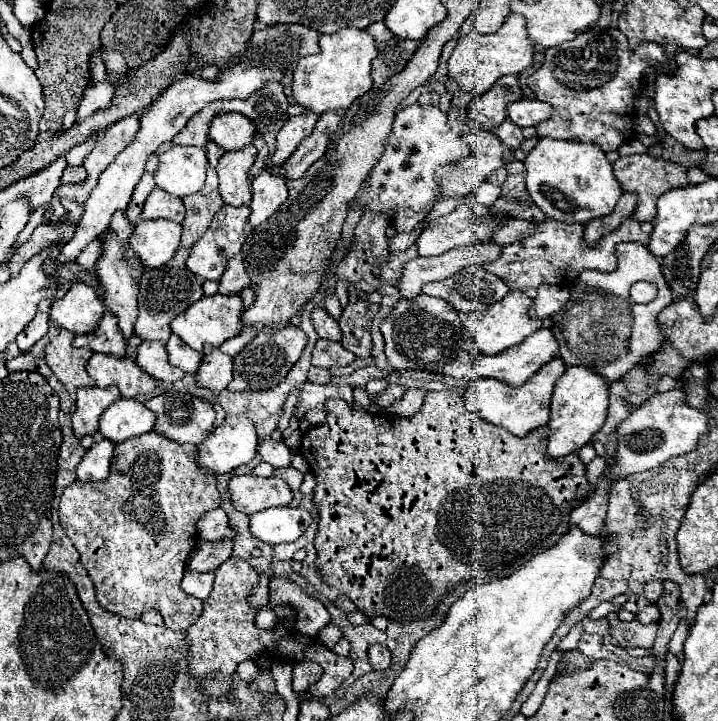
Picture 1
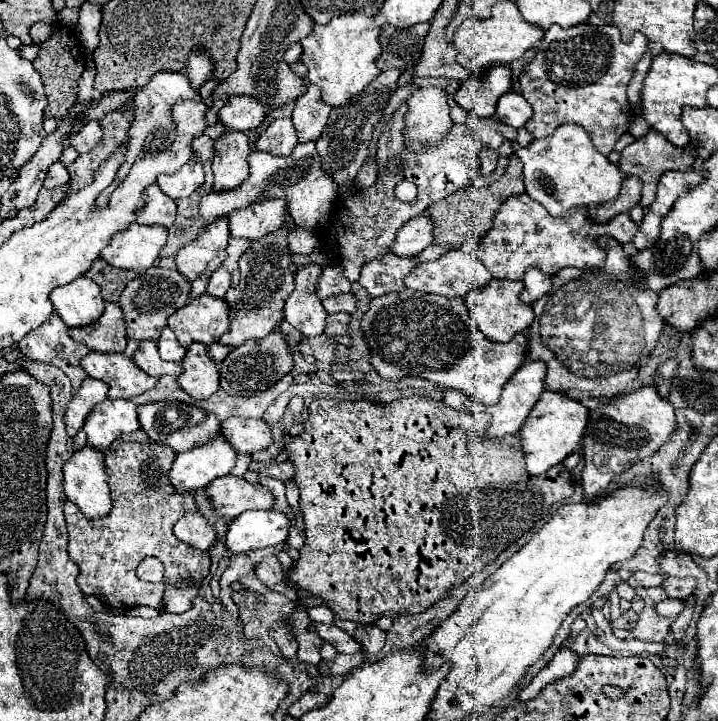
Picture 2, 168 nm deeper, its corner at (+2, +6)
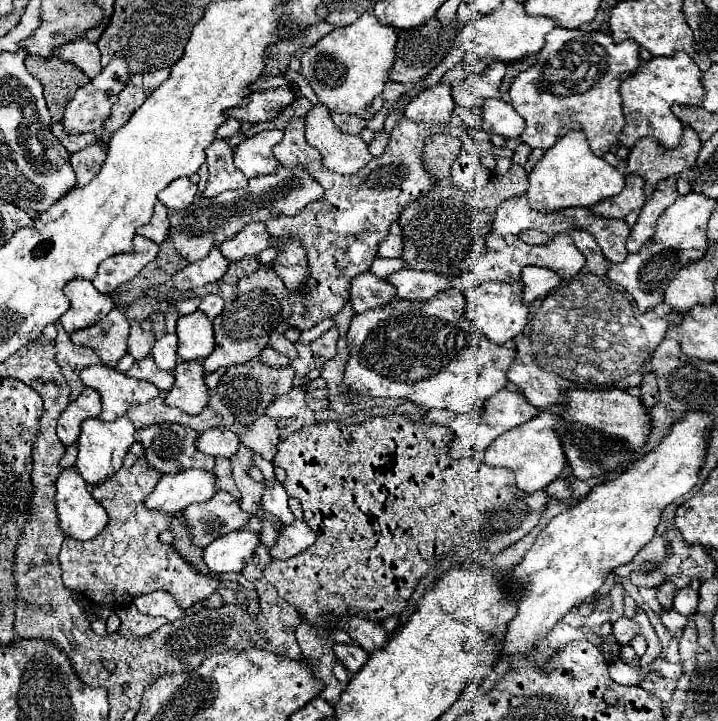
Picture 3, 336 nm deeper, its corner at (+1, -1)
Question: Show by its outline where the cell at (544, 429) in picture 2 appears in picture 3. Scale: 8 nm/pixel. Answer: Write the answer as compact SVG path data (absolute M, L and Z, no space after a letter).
M541 412L531 418L527 424L499 436L485 452L483 462L487 466L505 466L515 472L515 482L525 492L543 490L551 484L567 466L567 456L563 454L563 446L559 444L559 434L555 434L555 426L563 422L555 412Z

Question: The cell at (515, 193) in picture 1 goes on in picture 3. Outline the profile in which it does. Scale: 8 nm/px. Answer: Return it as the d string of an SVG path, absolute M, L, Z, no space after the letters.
M449 134L429 136L425 140L425 150L423 150L423 162L427 170L435 178L439 178L439 182L431 190L431 194L427 192L425 196L407 204L407 208L403 210L399 218L403 236L405 236L403 260L413 270L431 270L445 276L459 276L471 270L477 254L485 250L485 236L491 230L491 220L495 216L495 210L501 206L501 202L527 192L527 174L523 166L527 162L531 148L521 142L515 148L513 166L507 174L493 178L493 182L489 182L483 188L477 188L475 192L467 192L467 190L459 190L451 186L449 174L445 168L445 154L449 154L445 146L455 146L457 138L439 138L439 136L449 136Z

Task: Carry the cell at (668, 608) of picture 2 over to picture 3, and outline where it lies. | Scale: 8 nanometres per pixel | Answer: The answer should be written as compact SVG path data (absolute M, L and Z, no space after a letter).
M693 582L687 588L681 588L675 596L673 602L673 610L683 614L683 616L691 616L697 610L697 602L699 602L699 582Z

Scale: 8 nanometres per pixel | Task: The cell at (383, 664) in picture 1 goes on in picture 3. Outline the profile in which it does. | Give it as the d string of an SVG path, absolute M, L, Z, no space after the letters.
M349 618L347 622L347 634L351 640L355 640L367 654L375 652L377 648L383 648L389 640L389 634L379 622L369 622L363 618Z

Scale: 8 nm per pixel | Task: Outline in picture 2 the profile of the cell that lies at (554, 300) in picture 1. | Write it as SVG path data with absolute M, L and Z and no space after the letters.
M530 267L524 275L524 289L520 293L520 299L522 299L522 303L534 303L544 293L548 293L550 287L552 287L550 275L538 271L536 267Z

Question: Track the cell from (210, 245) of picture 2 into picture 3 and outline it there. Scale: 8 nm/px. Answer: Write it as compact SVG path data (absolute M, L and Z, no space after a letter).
M215 246L215 250L207 254L207 258L199 262L191 262L185 268L177 270L173 274L173 286L179 290L193 290L209 282L217 282L225 274L227 266L229 266L227 258L223 258L221 250Z

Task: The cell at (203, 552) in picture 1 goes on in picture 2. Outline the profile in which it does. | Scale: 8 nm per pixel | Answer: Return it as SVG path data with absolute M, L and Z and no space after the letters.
M182 583L182 587L168 587L164 591L164 601L162 601L162 611L166 613L184 613L190 609L192 599L196 597L198 589L194 585Z

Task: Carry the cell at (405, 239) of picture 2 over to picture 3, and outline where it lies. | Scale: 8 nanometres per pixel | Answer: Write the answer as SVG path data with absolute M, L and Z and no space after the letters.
M393 222L389 236L379 246L379 258L401 258L401 256L403 256L403 232L399 222Z

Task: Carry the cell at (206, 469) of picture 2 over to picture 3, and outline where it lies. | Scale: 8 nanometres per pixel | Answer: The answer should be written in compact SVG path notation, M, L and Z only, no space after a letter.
M183 470L179 474L163 474L155 490L147 496L145 506L175 514L193 502L209 500L215 492L215 472Z

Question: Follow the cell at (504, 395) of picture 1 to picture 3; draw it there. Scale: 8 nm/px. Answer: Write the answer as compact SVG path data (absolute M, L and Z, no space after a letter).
M501 390L497 392L493 398L489 398L485 402L487 406L483 408L481 414L455 414L451 410L429 410L423 420L425 422L435 422L435 424L443 424L443 426L449 426L455 434L451 446L449 446L449 456L451 458L477 458L481 460L487 446L491 442L495 442L495 438L499 438L501 434L529 422L535 414L539 414L539 410L535 406L531 406L523 394L519 394L519 390Z

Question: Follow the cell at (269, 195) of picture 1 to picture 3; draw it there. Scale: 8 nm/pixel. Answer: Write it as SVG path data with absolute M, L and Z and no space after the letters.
M251 222L235 238L229 238L219 248L229 262L235 262L245 256L261 254L265 248L269 248L271 238L273 236L267 232L265 222Z

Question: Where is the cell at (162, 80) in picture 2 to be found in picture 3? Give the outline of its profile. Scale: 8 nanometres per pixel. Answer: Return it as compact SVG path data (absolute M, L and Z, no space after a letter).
M157 70L157 72L147 72L143 74L143 86L147 90L155 90L159 88L159 84L167 78L167 70Z

